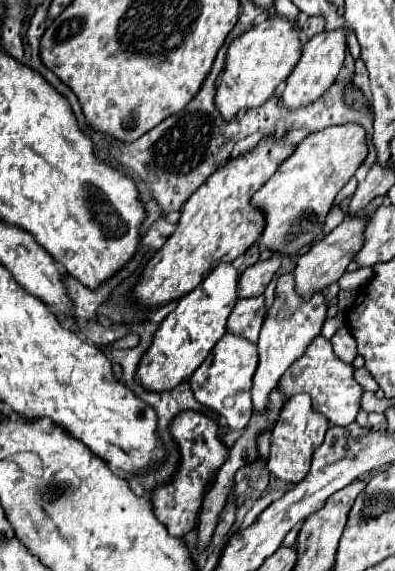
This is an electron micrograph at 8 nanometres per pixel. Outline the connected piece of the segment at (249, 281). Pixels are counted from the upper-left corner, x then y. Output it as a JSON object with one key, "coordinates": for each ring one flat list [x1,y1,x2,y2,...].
{"coordinates":[[269,258,245,268,237,282,237,298,253,298,265,292,267,284,281,266,281,258]]}

